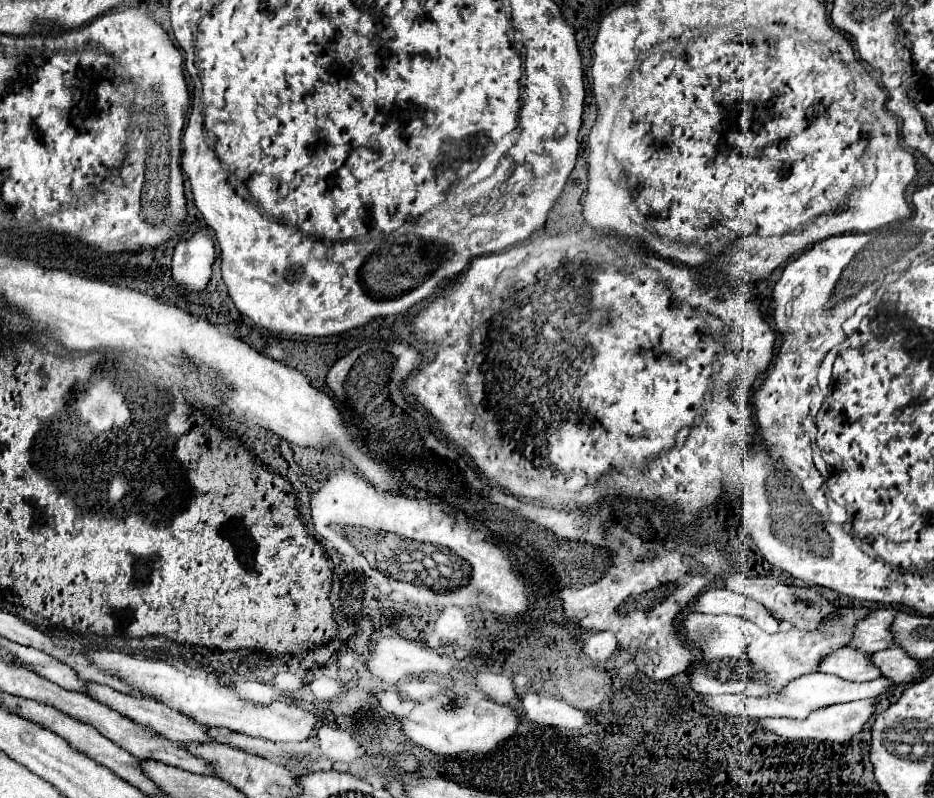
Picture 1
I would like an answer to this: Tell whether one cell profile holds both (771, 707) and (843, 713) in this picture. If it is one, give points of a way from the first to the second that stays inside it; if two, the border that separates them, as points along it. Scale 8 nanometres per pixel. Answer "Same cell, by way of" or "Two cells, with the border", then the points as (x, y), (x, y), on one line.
Two cells, with the border (757, 721), (764, 718), (777, 717), (806, 719), (807, 715), (826, 706), (866, 698), (877, 699)

